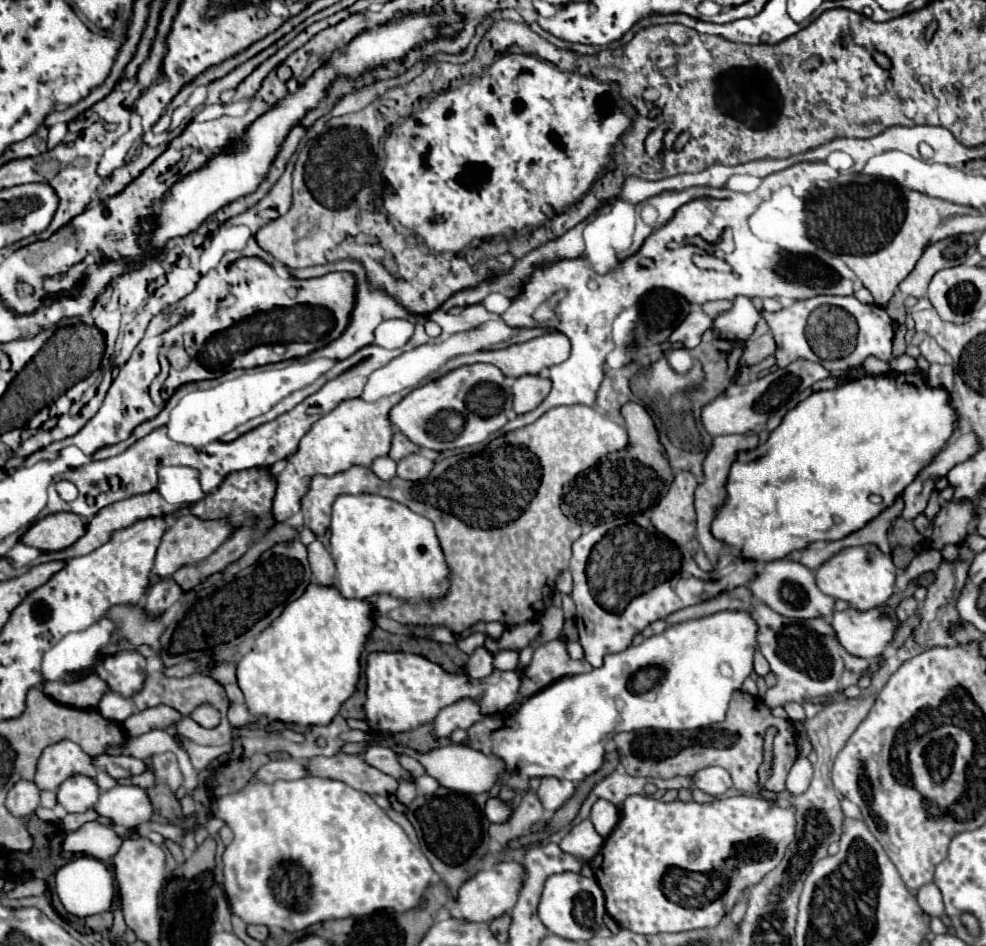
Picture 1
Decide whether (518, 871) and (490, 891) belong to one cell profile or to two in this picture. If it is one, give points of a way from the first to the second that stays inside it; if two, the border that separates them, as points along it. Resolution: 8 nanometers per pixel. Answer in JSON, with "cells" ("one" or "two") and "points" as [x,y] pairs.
{"cells":"one","points":[[505,883]]}

